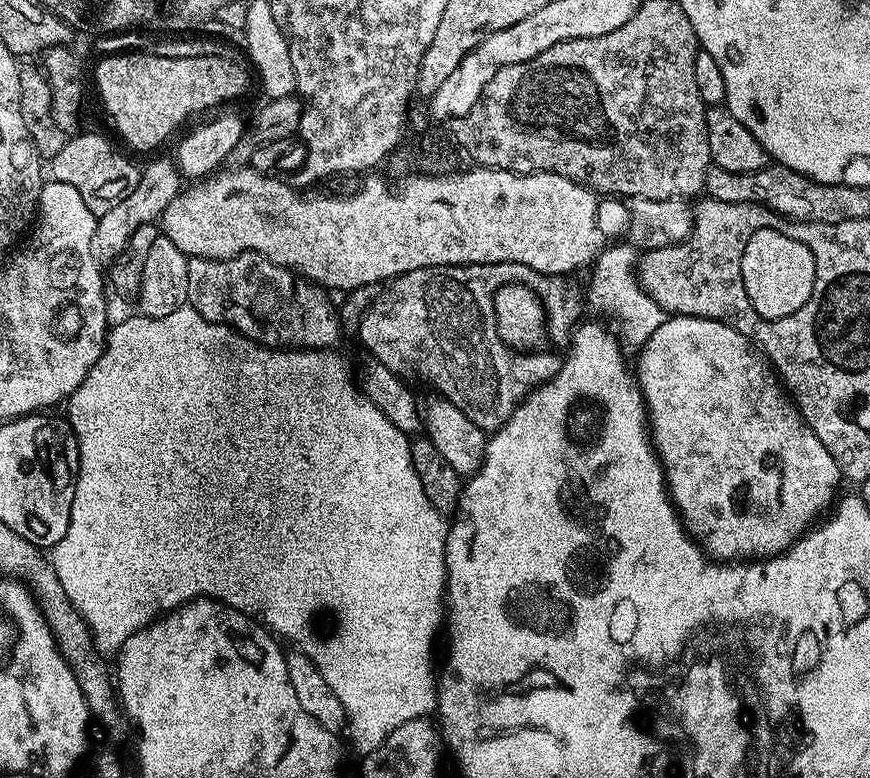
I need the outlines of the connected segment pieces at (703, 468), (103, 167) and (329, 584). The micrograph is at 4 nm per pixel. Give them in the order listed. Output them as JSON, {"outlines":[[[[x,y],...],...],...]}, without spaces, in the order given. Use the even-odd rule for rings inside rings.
{"outlines":[[[[672,314],[648,332],[648,341],[643,348],[639,349],[638,356],[640,356],[640,372],[638,368],[640,393],[644,396],[644,406],[648,410],[652,443],[656,449],[656,455],[660,458],[660,464],[664,467],[668,494],[672,497],[672,503],[676,505],[676,510],[680,513],[689,536],[713,561],[759,562],[767,560],[770,556],[779,556],[780,553],[792,547],[833,507],[838,496],[836,487],[842,484],[840,467],[836,465],[834,458],[830,458],[830,450],[826,450],[826,446],[818,442],[818,434],[810,430],[810,426],[800,415],[796,401],[786,391],[764,353],[759,351],[756,345],[751,340],[747,340],[741,332],[734,330],[728,324],[710,318]]],[[[87,130],[65,139],[62,150],[54,154],[50,168],[51,179],[66,182],[66,186],[74,186],[74,190],[82,194],[82,202],[86,202],[88,209],[97,214],[118,206],[118,202],[122,202],[122,198],[126,198],[140,180],[138,168],[135,168],[106,137]]],[[[186,303],[174,314],[166,314],[166,318],[152,320],[148,316],[133,314],[125,320],[120,320],[111,325],[107,337],[98,359],[88,368],[88,373],[82,382],[72,391],[71,396],[66,401],[68,407],[67,427],[76,435],[76,448],[80,451],[80,465],[77,463],[74,468],[74,496],[70,506],[70,524],[66,526],[66,532],[62,538],[50,549],[50,559],[54,574],[58,574],[58,582],[62,582],[62,590],[66,590],[66,598],[80,611],[80,616],[88,624],[89,631],[92,632],[92,641],[96,651],[101,657],[108,658],[113,654],[119,653],[121,646],[135,632],[142,632],[153,620],[159,620],[165,614],[172,612],[175,608],[180,608],[187,604],[189,600],[198,600],[204,597],[210,600],[219,600],[220,603],[237,608],[239,612],[247,612],[253,617],[259,618],[277,637],[285,636],[288,640],[293,640],[297,644],[299,651],[308,656],[318,666],[322,678],[326,678],[326,686],[338,694],[338,702],[348,715],[347,725],[352,728],[352,734],[356,738],[356,744],[361,748],[361,753],[367,754],[377,751],[402,726],[411,720],[423,720],[431,717],[438,708],[438,683],[436,676],[432,673],[432,647],[436,644],[436,635],[441,635],[442,625],[446,620],[446,585],[448,582],[447,566],[447,542],[449,539],[450,524],[446,519],[445,513],[437,510],[426,498],[426,490],[422,490],[422,482],[418,478],[416,462],[412,458],[412,446],[409,437],[382,410],[372,401],[371,396],[365,394],[352,381],[352,376],[348,373],[348,368],[336,357],[337,353],[332,350],[273,350],[263,347],[254,340],[249,340],[247,336],[241,336],[235,328],[227,324],[215,324],[209,320],[204,320],[198,310],[194,310],[191,304]]]]}

